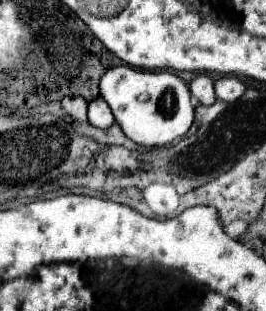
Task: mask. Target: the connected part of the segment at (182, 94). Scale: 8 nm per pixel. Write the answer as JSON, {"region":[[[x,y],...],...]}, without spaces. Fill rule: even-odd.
{"region":[[[113,67],[101,77],[101,97],[111,107],[123,133],[145,147],[161,147],[183,137],[193,123],[193,103],[189,87],[169,71],[139,71],[133,67]]]}

